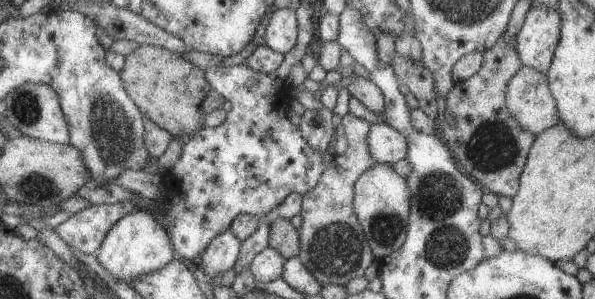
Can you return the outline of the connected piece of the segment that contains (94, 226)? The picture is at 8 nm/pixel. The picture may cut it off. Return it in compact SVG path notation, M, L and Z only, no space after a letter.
M131 201L87 205L85 209L71 214L67 221L57 224L53 230L69 247L95 256L111 225L135 209Z

